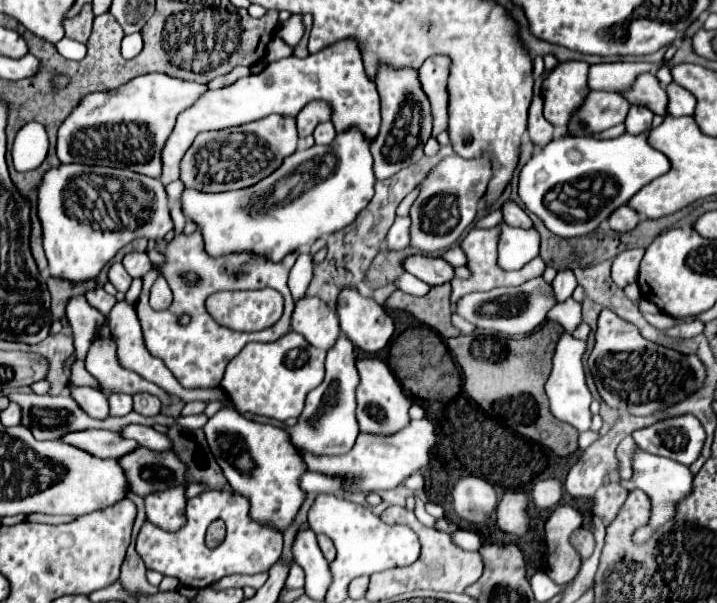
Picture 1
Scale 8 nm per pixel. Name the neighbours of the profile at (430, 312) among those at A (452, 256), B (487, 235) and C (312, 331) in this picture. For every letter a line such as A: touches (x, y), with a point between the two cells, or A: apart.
A: apart
B: touches (450, 296)
C: apart

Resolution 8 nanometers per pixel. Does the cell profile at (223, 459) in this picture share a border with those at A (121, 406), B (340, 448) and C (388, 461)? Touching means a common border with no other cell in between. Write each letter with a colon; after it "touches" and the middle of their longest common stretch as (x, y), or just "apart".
A: apart
B: touches (290, 440)
C: touches (303, 460)

